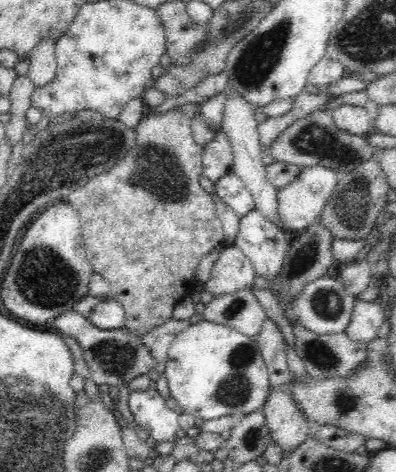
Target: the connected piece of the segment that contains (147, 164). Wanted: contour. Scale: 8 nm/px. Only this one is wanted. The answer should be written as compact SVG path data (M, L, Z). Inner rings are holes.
M176 106L160 115L147 114L134 129L136 133L135 148L130 150L130 158L124 157L106 172L93 176L82 188L70 192L65 201L80 215L84 256L88 258L88 261L93 266L93 273L100 274L110 283L113 299L124 308L126 316L124 328L133 334L142 335L165 324L172 318L175 305L180 303L181 299L188 293L191 293L197 283L196 273L202 257L212 252L216 246L224 244L224 233L220 218L216 215L216 207L214 206L212 195L204 190L198 181L200 176L203 175L203 145L194 141L190 116L187 116L185 111L182 111L182 107Z

